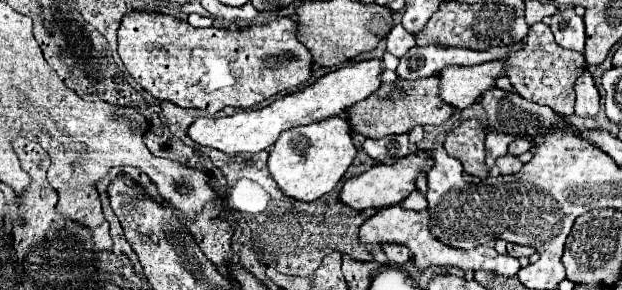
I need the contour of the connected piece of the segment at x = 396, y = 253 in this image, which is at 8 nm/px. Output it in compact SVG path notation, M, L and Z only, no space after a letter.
M384 245L382 247L386 257L394 263L394 265L404 265L408 259L410 259L410 251L402 245Z

